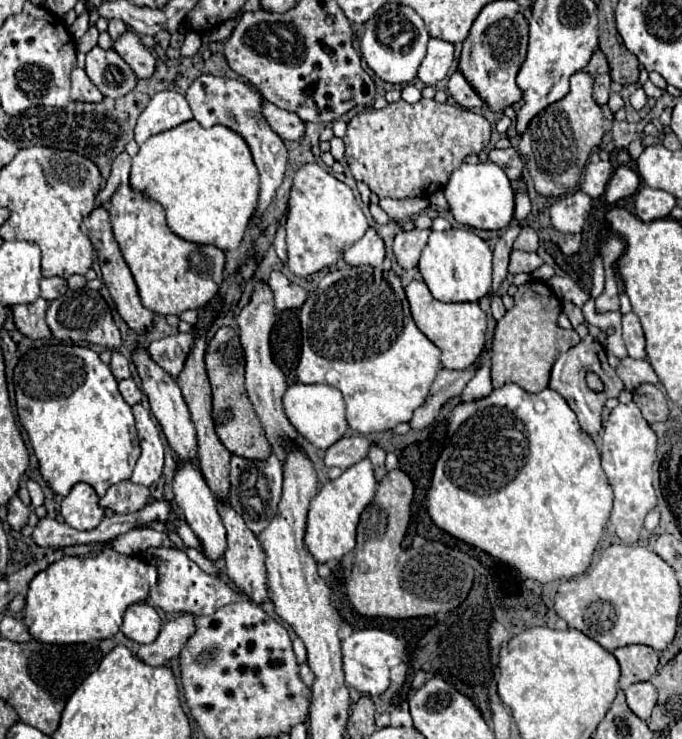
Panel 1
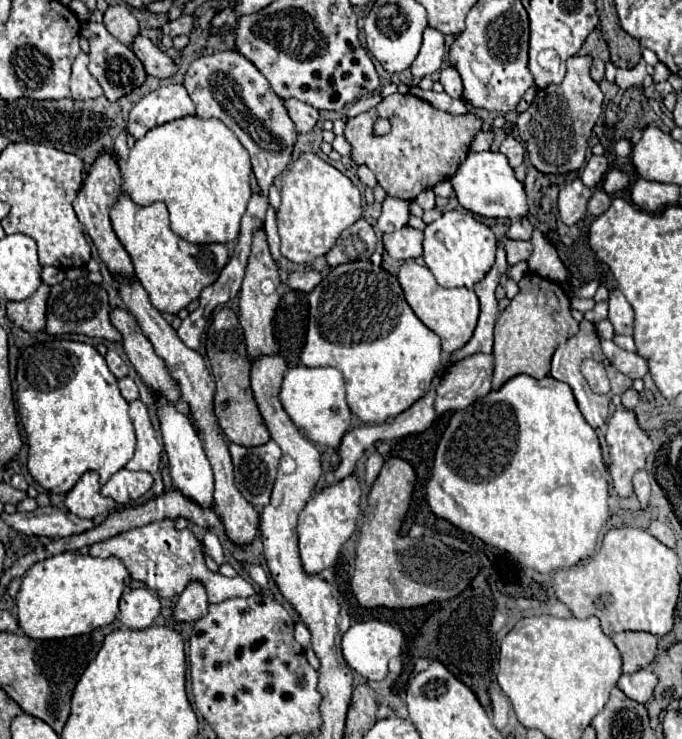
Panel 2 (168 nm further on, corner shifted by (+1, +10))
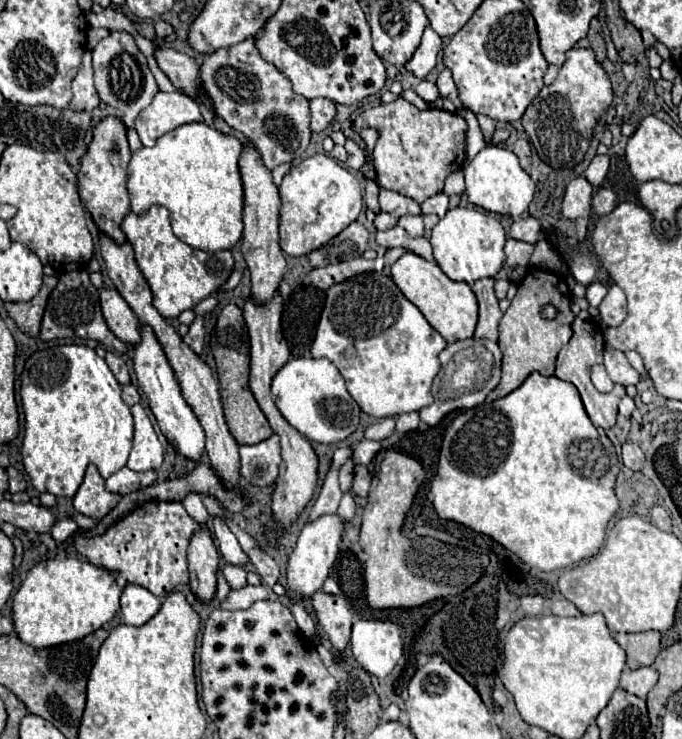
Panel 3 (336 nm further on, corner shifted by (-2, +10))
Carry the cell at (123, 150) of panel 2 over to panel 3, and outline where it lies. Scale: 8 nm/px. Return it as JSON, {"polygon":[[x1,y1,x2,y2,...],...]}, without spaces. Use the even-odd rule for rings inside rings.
{"polygon":[[111,32,93,48,93,70,99,98,109,106,117,108,119,112,123,112,123,124,127,130,131,130,137,114,147,104,151,104,153,96,159,92,155,78,147,66,147,60,137,50,135,40,127,32]]}

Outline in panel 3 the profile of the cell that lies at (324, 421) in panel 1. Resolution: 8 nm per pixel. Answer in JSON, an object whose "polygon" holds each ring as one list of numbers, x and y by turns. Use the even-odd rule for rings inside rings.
{"polygon":[[327,358,289,360,273,378,273,398,285,420,307,440,335,444,345,440,359,426,361,408,345,388,345,380]]}

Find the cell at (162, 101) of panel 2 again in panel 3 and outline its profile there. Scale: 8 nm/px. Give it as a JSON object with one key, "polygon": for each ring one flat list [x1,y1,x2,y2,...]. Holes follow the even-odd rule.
{"polygon":[[157,92,153,102,143,108,135,120,135,130,143,146,155,144,155,140,181,124,201,122,197,102,181,92]]}

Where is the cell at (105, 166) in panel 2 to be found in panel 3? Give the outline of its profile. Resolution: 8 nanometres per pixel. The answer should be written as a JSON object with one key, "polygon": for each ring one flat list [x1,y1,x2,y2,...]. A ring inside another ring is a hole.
{"polygon":[[107,118,101,120,99,128,95,128,93,142,87,150,87,156,81,160,81,168,77,172,79,180,79,194,87,208,87,212,93,216,97,228,101,234,111,238,115,244,125,244,125,236,121,230,121,220,129,212,129,194,127,194,127,162,131,158,129,144,127,144,127,130,119,118]]}

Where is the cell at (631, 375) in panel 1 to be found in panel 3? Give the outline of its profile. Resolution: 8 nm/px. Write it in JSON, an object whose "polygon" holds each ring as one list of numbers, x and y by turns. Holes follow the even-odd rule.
{"polygon":[[605,346,605,368,615,384,629,386,639,382,639,372,627,362,625,354,613,346]]}

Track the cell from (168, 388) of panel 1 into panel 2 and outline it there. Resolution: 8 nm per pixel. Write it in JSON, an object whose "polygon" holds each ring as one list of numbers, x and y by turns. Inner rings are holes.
{"polygon":[[112,308,110,320,114,328,122,334,122,346,126,350,126,356,136,368,138,376,144,380,144,384,152,392,168,398,170,402,180,400,180,392,176,388,176,382,168,374,164,360,160,360,150,340,140,332,134,316,128,314,124,308]]}

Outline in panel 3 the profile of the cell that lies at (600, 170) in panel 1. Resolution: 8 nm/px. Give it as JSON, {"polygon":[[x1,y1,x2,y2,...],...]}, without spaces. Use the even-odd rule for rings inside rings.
{"polygon":[[597,154,597,156,591,160,591,164,589,164,589,168,585,170,583,176,585,176,593,186,599,186,599,184,605,180,607,170,609,170,609,156]]}

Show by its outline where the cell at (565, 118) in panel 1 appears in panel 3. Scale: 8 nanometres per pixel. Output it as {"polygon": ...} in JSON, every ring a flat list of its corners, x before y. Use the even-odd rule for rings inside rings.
{"polygon":[[571,48,565,64,559,68,557,80,543,86,543,90,533,98,521,124,545,164,551,168,573,168,583,160,593,136,593,126,601,112,609,108,611,100,611,82,601,64,597,64,595,52,591,52,591,48]]}

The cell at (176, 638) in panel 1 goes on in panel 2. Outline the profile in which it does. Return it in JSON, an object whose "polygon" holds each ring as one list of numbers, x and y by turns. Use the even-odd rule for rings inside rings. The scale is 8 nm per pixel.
{"polygon":[[192,580,180,594,180,600,174,608,174,620,176,622,196,622,206,614,206,610,208,610,206,588,198,580]]}

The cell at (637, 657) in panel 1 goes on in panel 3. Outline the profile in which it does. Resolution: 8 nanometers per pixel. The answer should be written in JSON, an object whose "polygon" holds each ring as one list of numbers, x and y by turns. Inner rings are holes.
{"polygon":[[639,632,639,634,615,634,617,644,627,652,627,666,637,670,641,666,651,666,661,652,659,632]]}

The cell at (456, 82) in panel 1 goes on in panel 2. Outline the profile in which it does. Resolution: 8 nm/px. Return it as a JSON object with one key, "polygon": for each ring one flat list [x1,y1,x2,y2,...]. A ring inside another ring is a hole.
{"polygon":[[448,66,440,72,440,84,444,86,444,92,452,98,462,98,462,80,456,68]]}

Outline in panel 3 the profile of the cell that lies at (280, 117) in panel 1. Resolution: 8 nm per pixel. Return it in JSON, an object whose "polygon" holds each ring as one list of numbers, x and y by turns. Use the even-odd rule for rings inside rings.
{"polygon":[[315,98,309,102,309,110,311,110,311,130,313,132,321,132,325,130,333,116,335,116,335,110,333,110,333,102,327,100,327,98]]}

